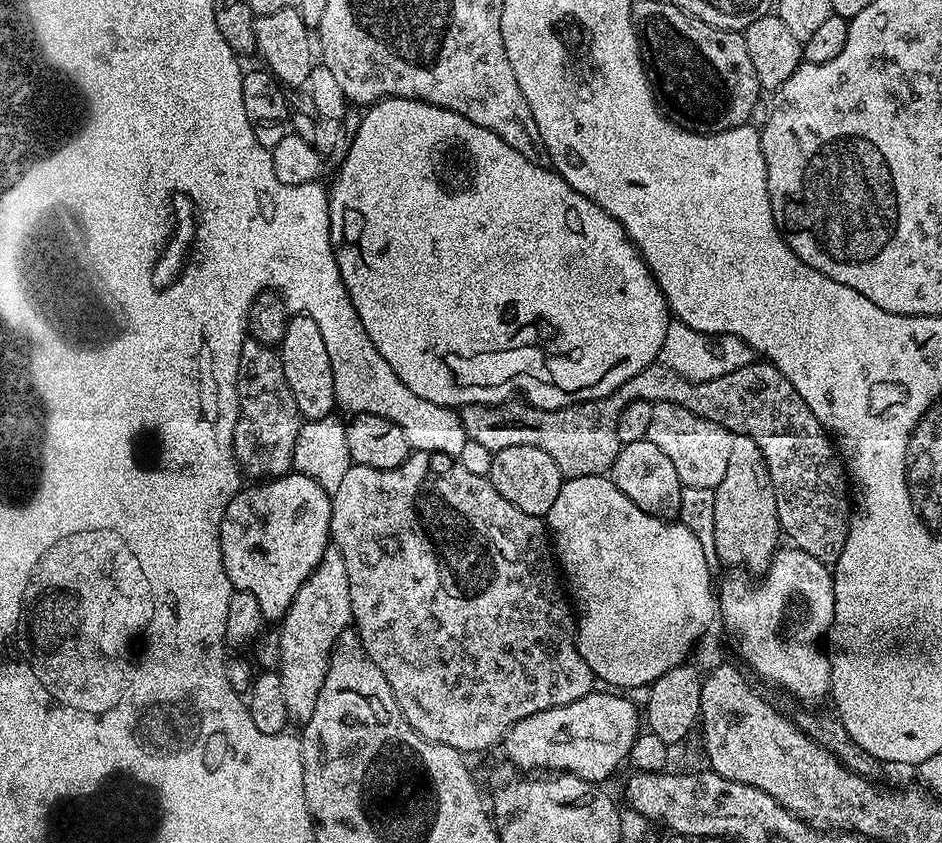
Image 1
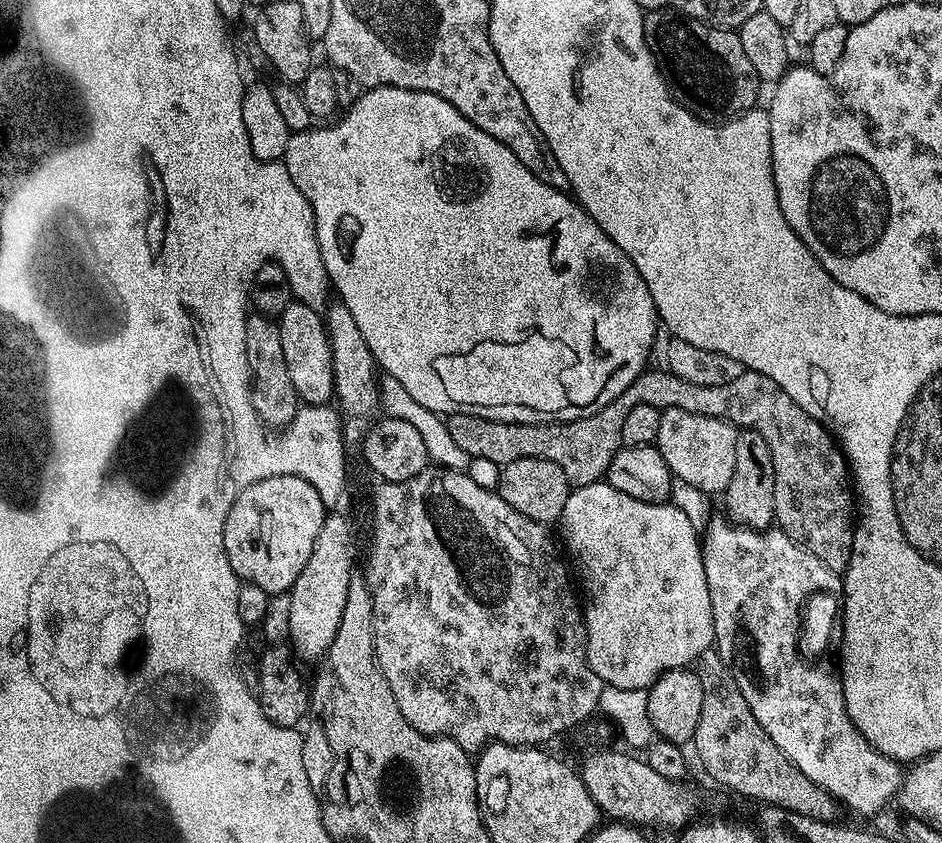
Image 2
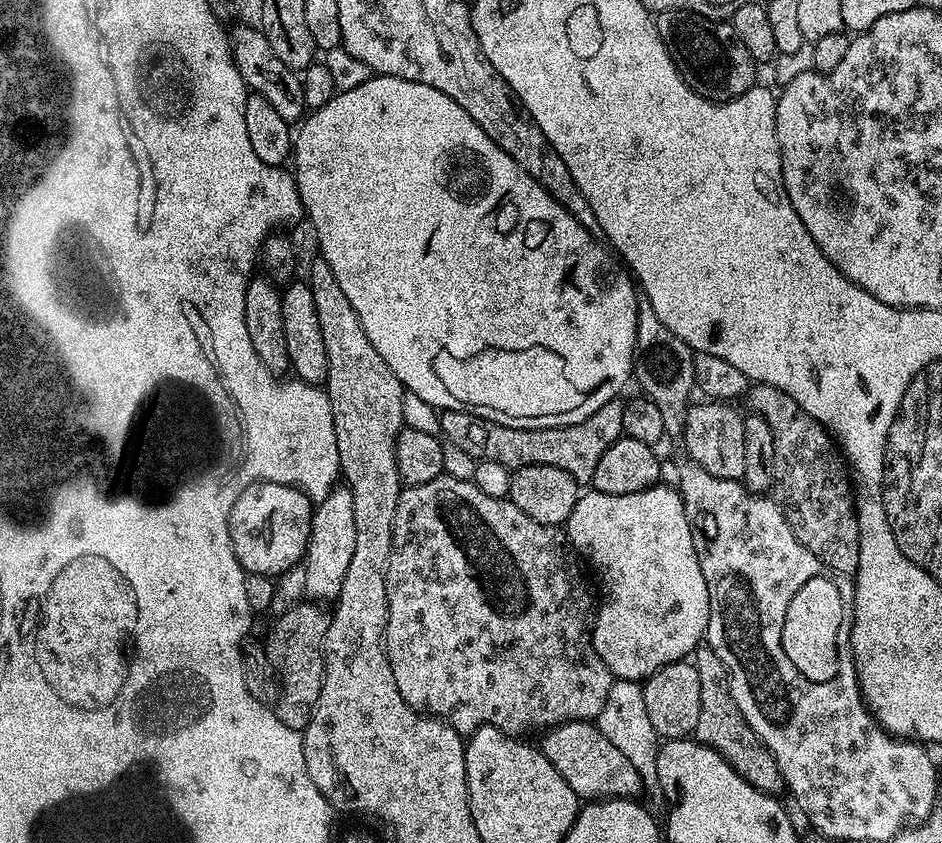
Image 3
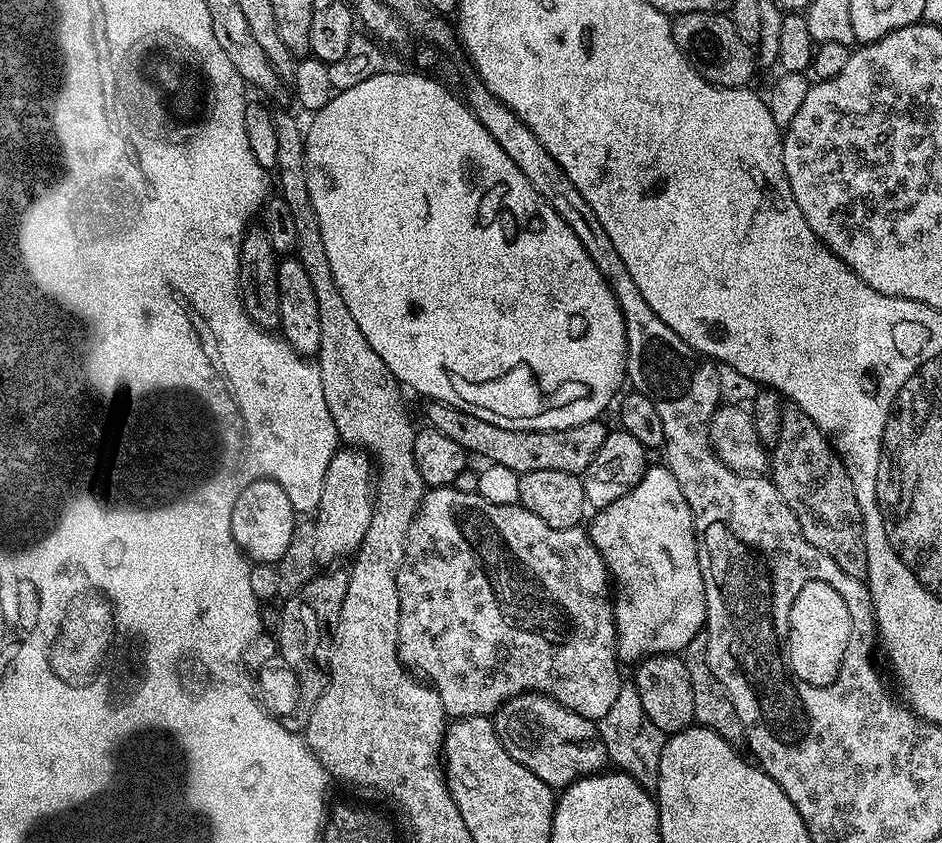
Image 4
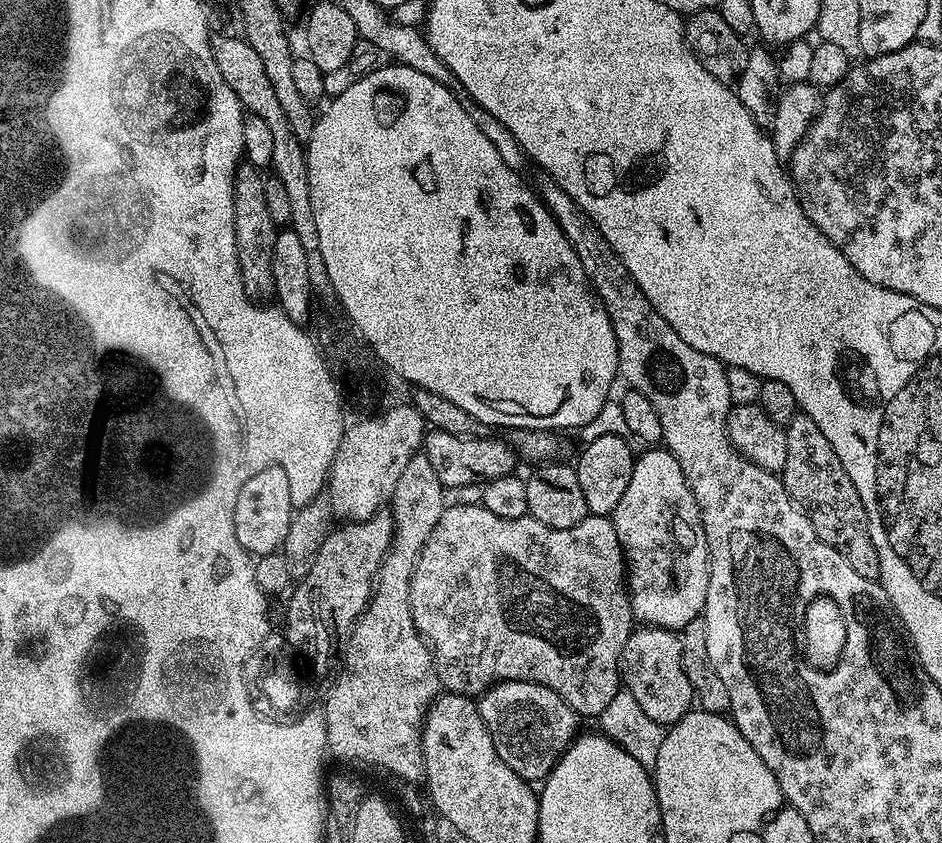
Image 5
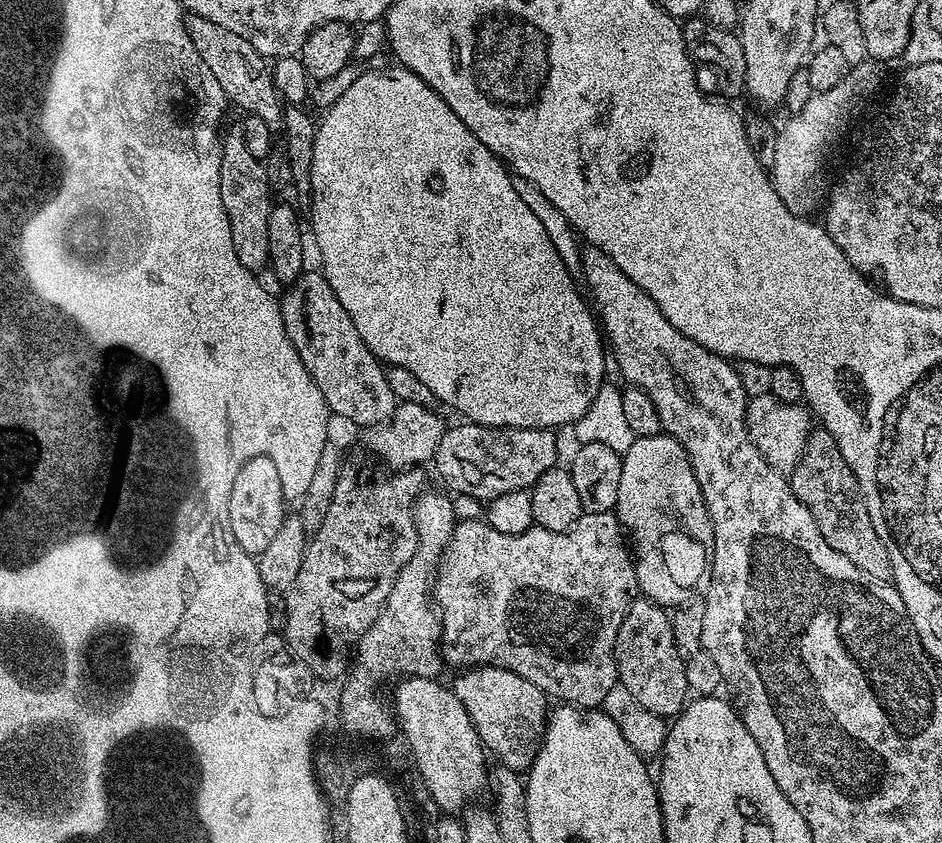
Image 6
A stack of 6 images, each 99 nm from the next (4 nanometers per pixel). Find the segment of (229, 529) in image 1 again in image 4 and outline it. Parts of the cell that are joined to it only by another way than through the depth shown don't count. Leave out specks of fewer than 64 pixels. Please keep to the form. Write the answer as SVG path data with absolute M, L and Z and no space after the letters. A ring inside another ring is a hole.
M255 480L242 490L242 494L238 494L232 515L232 537L249 561L275 564L282 554L286 554L286 546L290 546L290 537L298 523L295 507L293 497L288 496L283 486L273 480Z

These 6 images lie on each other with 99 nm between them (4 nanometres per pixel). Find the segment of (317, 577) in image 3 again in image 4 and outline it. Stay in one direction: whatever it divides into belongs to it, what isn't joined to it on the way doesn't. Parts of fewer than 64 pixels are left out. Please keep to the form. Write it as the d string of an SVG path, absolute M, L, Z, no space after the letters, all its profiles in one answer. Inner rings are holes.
M351 446L341 447L330 458L330 466L326 466L326 482L322 482L322 502L314 512L314 558L317 565L336 566L339 560L347 561L360 549L362 538L366 538L366 526L372 517L372 501L374 499L374 464L361 449Z

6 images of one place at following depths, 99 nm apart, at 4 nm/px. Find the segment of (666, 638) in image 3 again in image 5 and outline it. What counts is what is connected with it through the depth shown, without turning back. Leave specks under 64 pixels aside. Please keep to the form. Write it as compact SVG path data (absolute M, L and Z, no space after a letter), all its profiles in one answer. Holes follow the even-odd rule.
M652 446L644 450L644 453L639 453L639 455L636 456L636 468L632 472L630 486L626 486L626 494L622 494L622 502L618 502L618 506L610 514L610 519L618 536L620 548L624 552L626 587L632 597L633 621L651 628L682 630L690 622L701 619L704 603L706 602L706 590L710 586L710 574L708 573L708 543L706 542L706 534L702 526L700 508L694 502L694 494L690 490L690 486L682 474L682 466L678 466L678 458L674 458L674 454L663 446Z

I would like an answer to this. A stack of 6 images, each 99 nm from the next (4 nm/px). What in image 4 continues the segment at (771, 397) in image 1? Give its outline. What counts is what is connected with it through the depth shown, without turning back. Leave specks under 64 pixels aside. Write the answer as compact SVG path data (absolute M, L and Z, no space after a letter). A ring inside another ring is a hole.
M437 400L431 401L427 406L427 427L438 430L438 434L446 434L446 438L458 442L458 446L462 446L473 457L481 456L481 461L506 466L518 473L530 470L562 470L583 474L590 462L594 462L594 454L602 450L602 442L606 442L610 431L609 425L604 425L605 421L600 418L582 422L582 426L570 426L566 430L506 430L494 426L494 422L482 422L482 418L474 418L474 414L458 410L458 406L450 406ZM782 407L782 434L770 452L770 479L798 518L806 542L834 558L850 578L863 581L868 575L864 515L856 501L854 482L824 431L798 407Z

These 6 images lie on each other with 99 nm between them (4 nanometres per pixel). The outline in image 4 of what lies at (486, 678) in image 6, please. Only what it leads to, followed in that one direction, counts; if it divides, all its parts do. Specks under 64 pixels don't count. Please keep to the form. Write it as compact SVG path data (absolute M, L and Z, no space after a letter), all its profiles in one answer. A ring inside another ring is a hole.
M524 692L520 696L512 696L500 705L494 713L494 723L498 742L514 758L514 762L522 762L530 774L538 774L542 782L546 782L553 790L568 788L575 780L583 776L595 776L597 772L605 771L609 763L606 746L601 742L593 721L582 718L582 714L574 714L574 710L563 708L558 701L543 692Z

